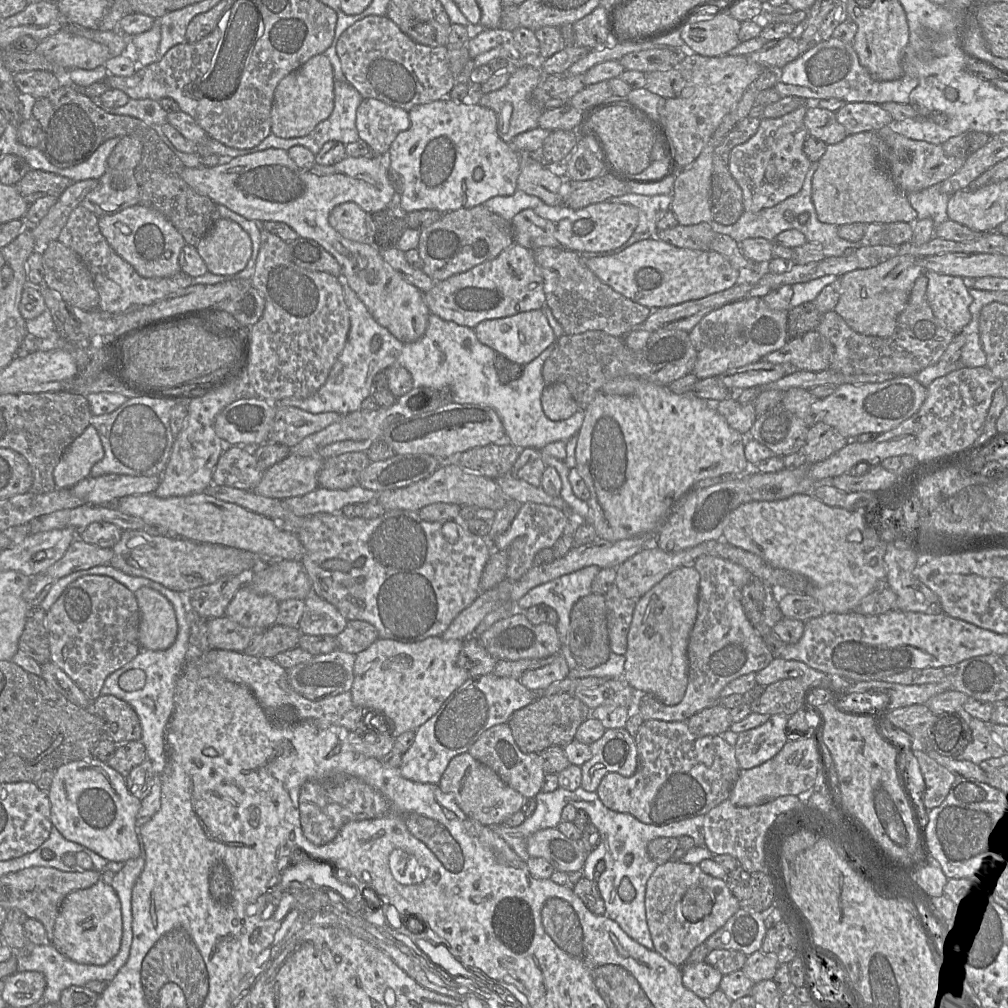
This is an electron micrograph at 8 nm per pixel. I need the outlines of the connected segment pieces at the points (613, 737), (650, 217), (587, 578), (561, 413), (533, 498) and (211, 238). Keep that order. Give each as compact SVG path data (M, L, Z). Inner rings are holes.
M625 728L606 729L603 736L589 746L591 759L580 766L584 790L596 791L607 773L631 777L636 772L636 743Z
M627 193L622 196L617 196L617 197L612 197L609 198L607 201L605 201L610 204L626 204L626 205L631 205L639 210L639 222L637 227L635 228L633 234L631 237L628 239L626 243L624 243L622 246L619 248L604 252L604 255L597 255L594 257L588 257L584 258L583 261L589 258L596 258L596 257L606 257L606 256L611 256L617 253L620 253L621 251L625 250L626 248L630 247L636 242L646 240L649 238L655 238L655 234L657 232L657 223L661 219L661 217L668 211L670 211L671 208L671 202L672 202L672 193L671 195L655 195L655 196L644 196L644 195L638 195L638 194L632 194L632 193Z
M590 565L539 584L531 588L514 604L515 610L524 611L537 604L546 604L552 607L558 615L555 627L560 642L569 646L572 608L580 598L592 593L592 581L600 569L599 566Z
M563 383L546 385L541 395L541 405L552 421L566 420L579 411L578 404Z
M512 473L498 477L494 480L506 496L519 504L534 502L553 506L566 513L569 513L570 511L568 505L561 496L550 496L541 486L533 486L528 482L515 477Z
M220 218L199 241L196 249L208 272L233 275L247 266L252 255L252 241L239 224Z

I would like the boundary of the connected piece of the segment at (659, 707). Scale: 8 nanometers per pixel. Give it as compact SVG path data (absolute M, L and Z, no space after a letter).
M706 555L694 562L694 567L700 575L698 611L693 629L690 633L687 655L689 660L688 685L682 701L676 705L663 704L652 695L644 694L638 703L638 712L646 720L661 720L666 722L686 722L699 711L717 704L723 688L732 680L749 674L756 673L768 666L774 659L773 653L765 645L762 636L753 627L747 618L742 603L742 588L753 581L754 577L746 568L730 560Z

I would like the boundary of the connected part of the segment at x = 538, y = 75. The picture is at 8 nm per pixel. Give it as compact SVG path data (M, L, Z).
M528 65L518 69L511 68L511 75L507 84L497 91L484 94L479 100L479 105L495 112L498 134L504 142L510 144L519 134L538 127L538 121L543 111L532 105L530 97L543 77L544 75L538 65Z

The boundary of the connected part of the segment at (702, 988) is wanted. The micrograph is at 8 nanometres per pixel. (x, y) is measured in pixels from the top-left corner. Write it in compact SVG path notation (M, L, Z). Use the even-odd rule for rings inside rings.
M705 961L685 963L681 966L681 973L683 985L702 1000L719 989L723 976L720 971Z

